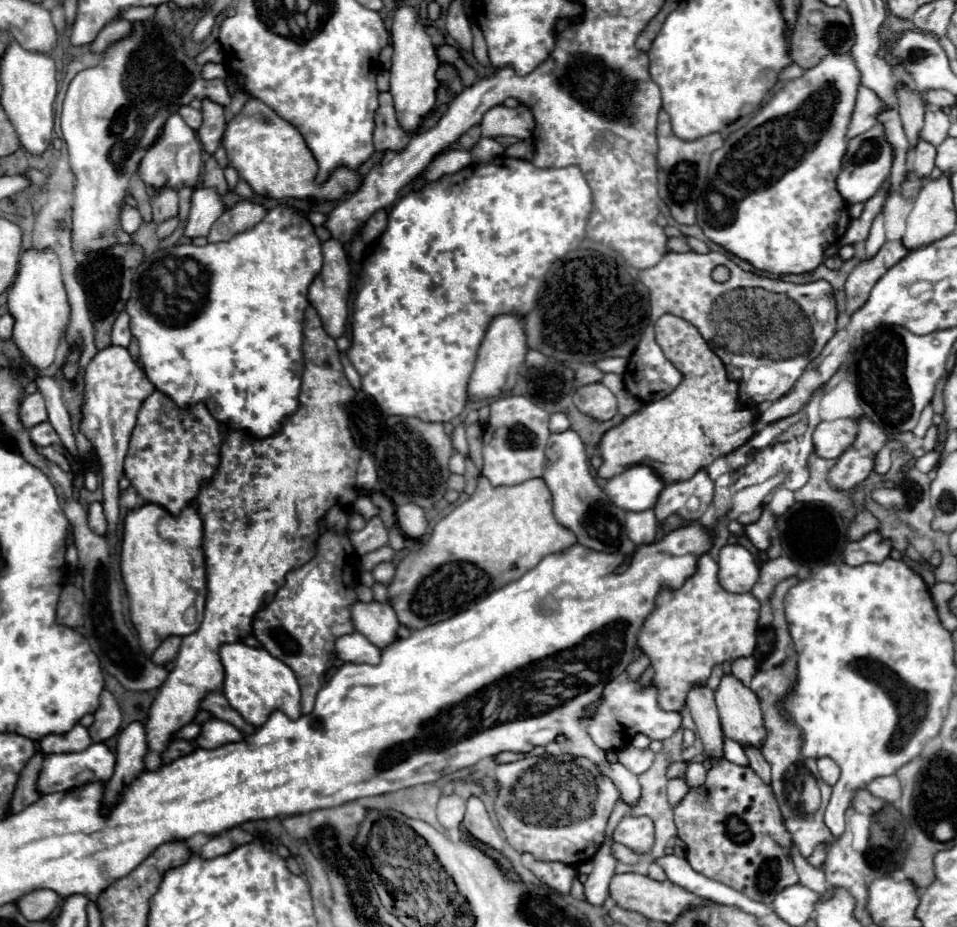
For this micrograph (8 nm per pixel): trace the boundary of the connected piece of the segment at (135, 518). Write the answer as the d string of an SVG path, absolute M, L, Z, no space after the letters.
M156 503L130 509L124 517L120 569L130 599L130 619L146 653L152 653L164 637L184 637L200 627L206 603L206 557L202 539L204 523L194 503L186 505L178 517Z

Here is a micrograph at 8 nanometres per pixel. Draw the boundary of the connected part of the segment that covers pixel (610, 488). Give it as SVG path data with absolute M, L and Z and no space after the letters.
M646 465L630 467L624 473L608 479L604 495L624 511L652 509L664 483L658 473Z

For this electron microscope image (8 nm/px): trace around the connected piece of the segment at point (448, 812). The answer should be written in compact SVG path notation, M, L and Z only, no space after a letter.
M440 795L438 799L438 821L446 827L446 829L456 829L462 823L464 817L464 799L458 795Z

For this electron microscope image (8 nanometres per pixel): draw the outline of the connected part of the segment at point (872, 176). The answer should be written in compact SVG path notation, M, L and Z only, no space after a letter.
M874 125L870 131L848 141L848 149L842 159L842 171L836 179L836 187L848 205L864 203L878 193L882 183L888 179L888 169L892 167L892 147L884 137L884 129Z

